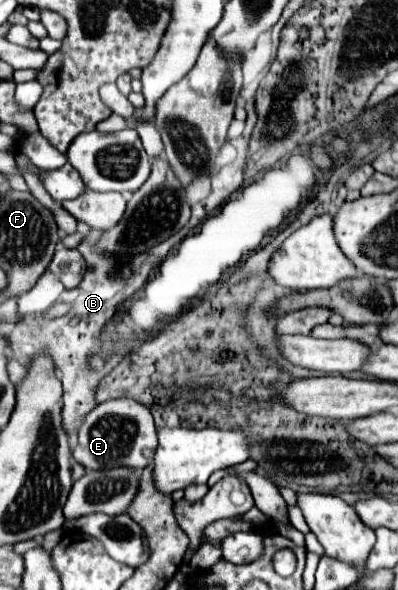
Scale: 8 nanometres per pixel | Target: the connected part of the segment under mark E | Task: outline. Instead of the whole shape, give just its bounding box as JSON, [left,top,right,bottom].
[71,399,157,471]

